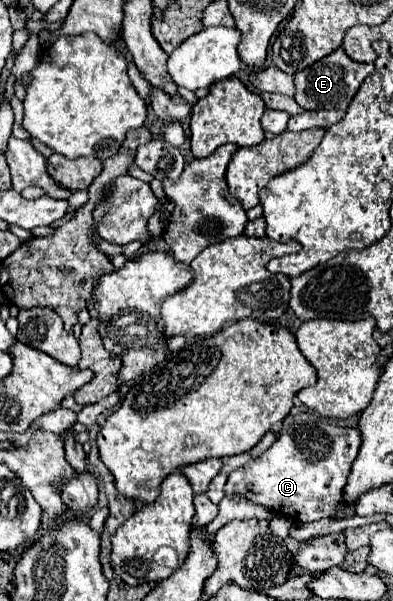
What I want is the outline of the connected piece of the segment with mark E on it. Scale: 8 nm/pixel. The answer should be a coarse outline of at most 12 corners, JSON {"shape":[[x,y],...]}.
{"shape":[[342,48],[298,72],[304,110],[348,110],[374,64]]}

